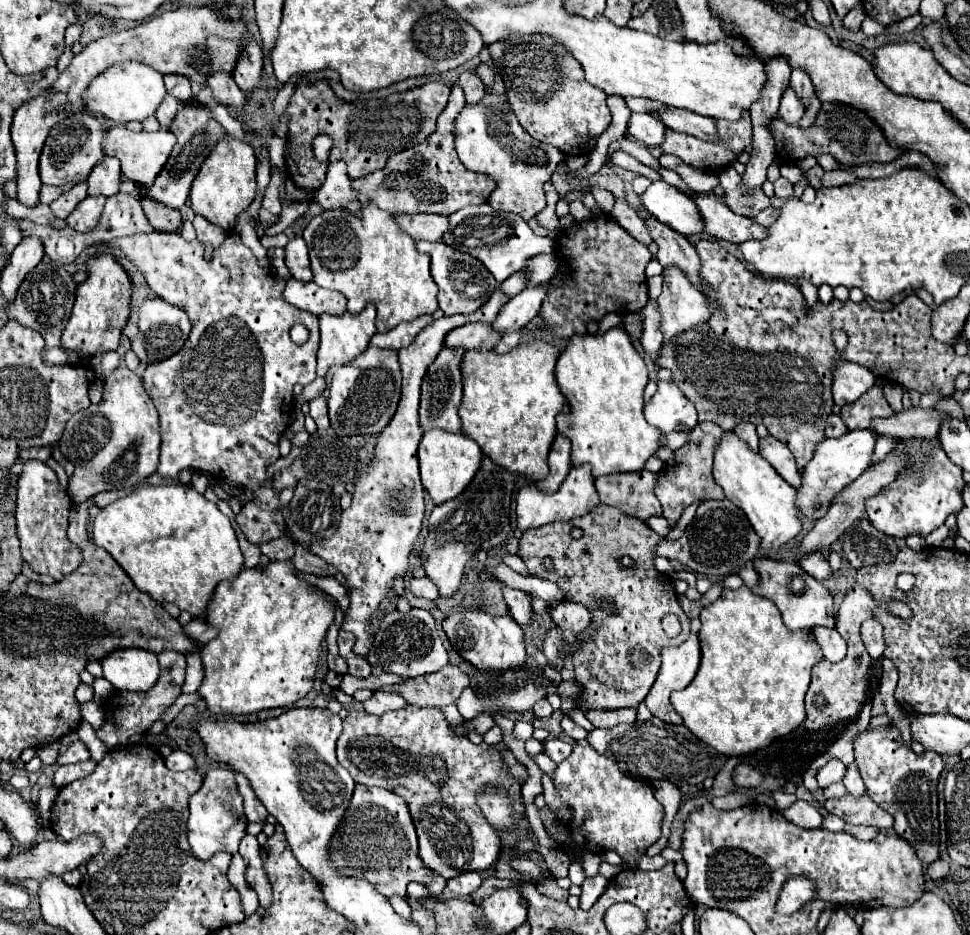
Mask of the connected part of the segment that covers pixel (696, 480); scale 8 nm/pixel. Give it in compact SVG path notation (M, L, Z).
M698 423L692 429L690 441L684 447L680 447L676 451L674 459L666 461L664 467L660 469L658 483L656 483L654 491L662 503L664 519L668 519L668 523L676 523L680 519L682 511L698 499L724 499L724 491L720 489L720 485L712 477L714 451L716 451L716 445L722 441L724 433L726 431L714 423Z

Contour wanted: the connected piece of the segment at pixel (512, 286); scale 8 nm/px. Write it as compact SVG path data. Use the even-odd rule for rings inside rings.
M516 271L512 277L508 277L508 279L500 285L500 289L502 289L508 297L514 297L516 293L520 293L520 291L526 287L526 283L528 283L526 271Z

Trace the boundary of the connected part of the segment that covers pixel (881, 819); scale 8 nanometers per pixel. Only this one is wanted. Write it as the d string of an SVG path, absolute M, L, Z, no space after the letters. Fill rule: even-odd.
M846 793L840 799L828 799L824 803L828 813L838 815L846 823L854 825L874 825L878 829L890 829L894 825L894 819L890 813L880 809L866 793L864 797L852 797Z

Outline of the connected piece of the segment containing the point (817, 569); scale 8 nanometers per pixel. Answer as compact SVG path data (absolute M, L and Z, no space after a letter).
M820 551L804 557L800 563L802 563L802 569L804 569L808 575L812 575L814 579L818 579L818 581L826 581L826 579L834 577L834 571L832 571L830 563L822 557Z

